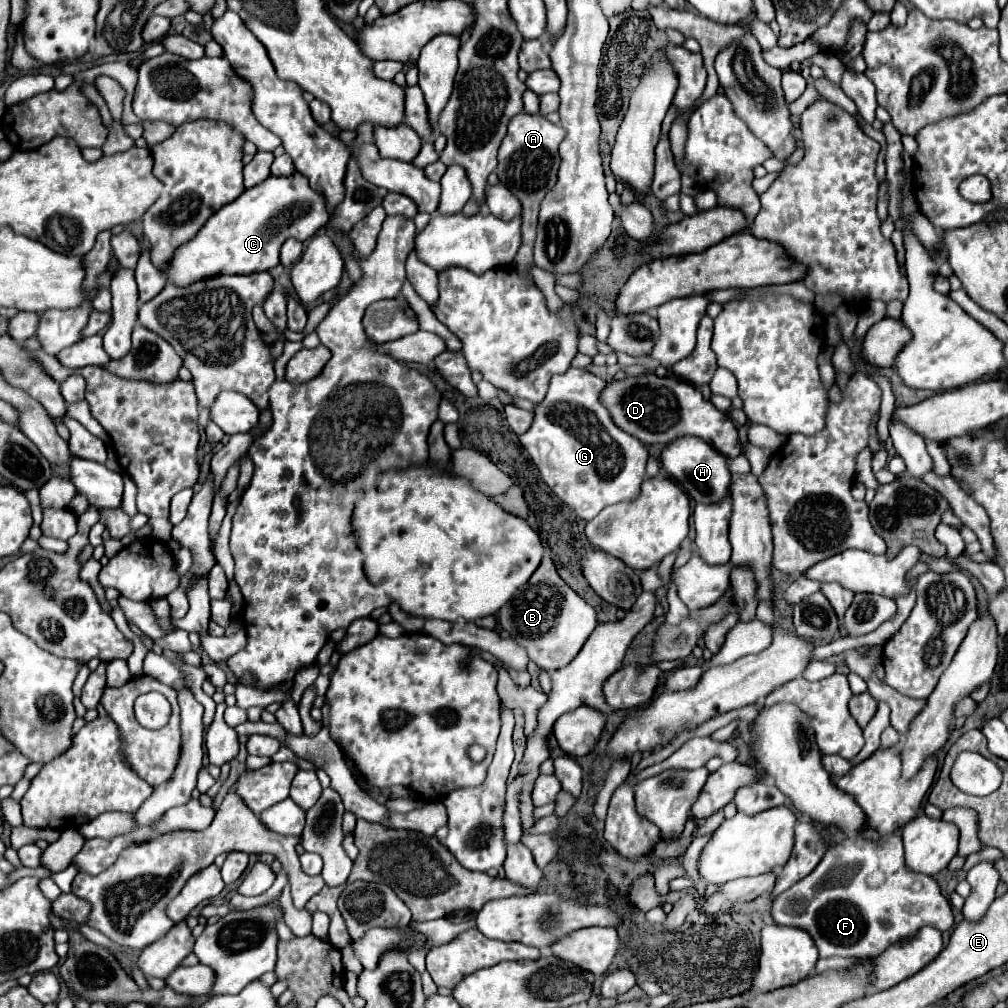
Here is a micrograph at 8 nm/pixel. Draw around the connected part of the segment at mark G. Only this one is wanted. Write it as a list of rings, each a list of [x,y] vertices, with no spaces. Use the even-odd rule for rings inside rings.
[[[577,368],[553,376],[545,400],[535,406],[533,426],[519,436],[545,484],[583,520],[593,520],[605,506],[633,500],[647,466],[647,448],[619,430],[599,402],[605,384],[605,380]]]

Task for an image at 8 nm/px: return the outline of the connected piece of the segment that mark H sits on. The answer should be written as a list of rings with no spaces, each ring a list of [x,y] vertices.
[[[679,438],[677,442],[667,444],[661,454],[661,464],[669,476],[679,480],[683,490],[699,504],[717,504],[729,496],[731,472],[727,468],[727,458],[699,438]]]

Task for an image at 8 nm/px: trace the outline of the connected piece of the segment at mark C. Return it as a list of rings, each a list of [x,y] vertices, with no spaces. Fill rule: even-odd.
[[[297,172],[287,178],[271,176],[213,214],[197,232],[197,238],[191,238],[185,246],[177,248],[177,254],[173,254],[169,266],[165,266],[163,276],[175,286],[189,286],[221,274],[255,274],[271,270],[279,264],[279,252],[287,238],[303,242],[323,228],[327,220],[325,200],[311,190],[305,176]]]

